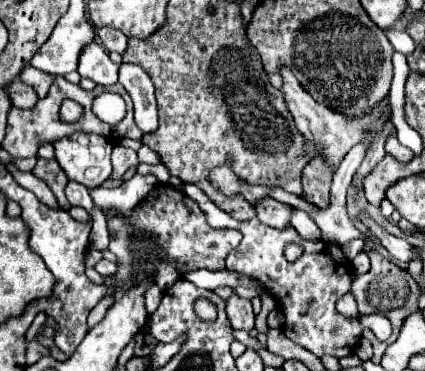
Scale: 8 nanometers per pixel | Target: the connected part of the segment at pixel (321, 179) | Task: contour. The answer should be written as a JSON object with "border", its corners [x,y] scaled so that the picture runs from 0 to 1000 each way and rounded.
{"border":[[[732,429],[713,456],[713,531],[746,558],[769,558],[779,531],[779,488],[788,456],[769,456],[760,434]]]}

